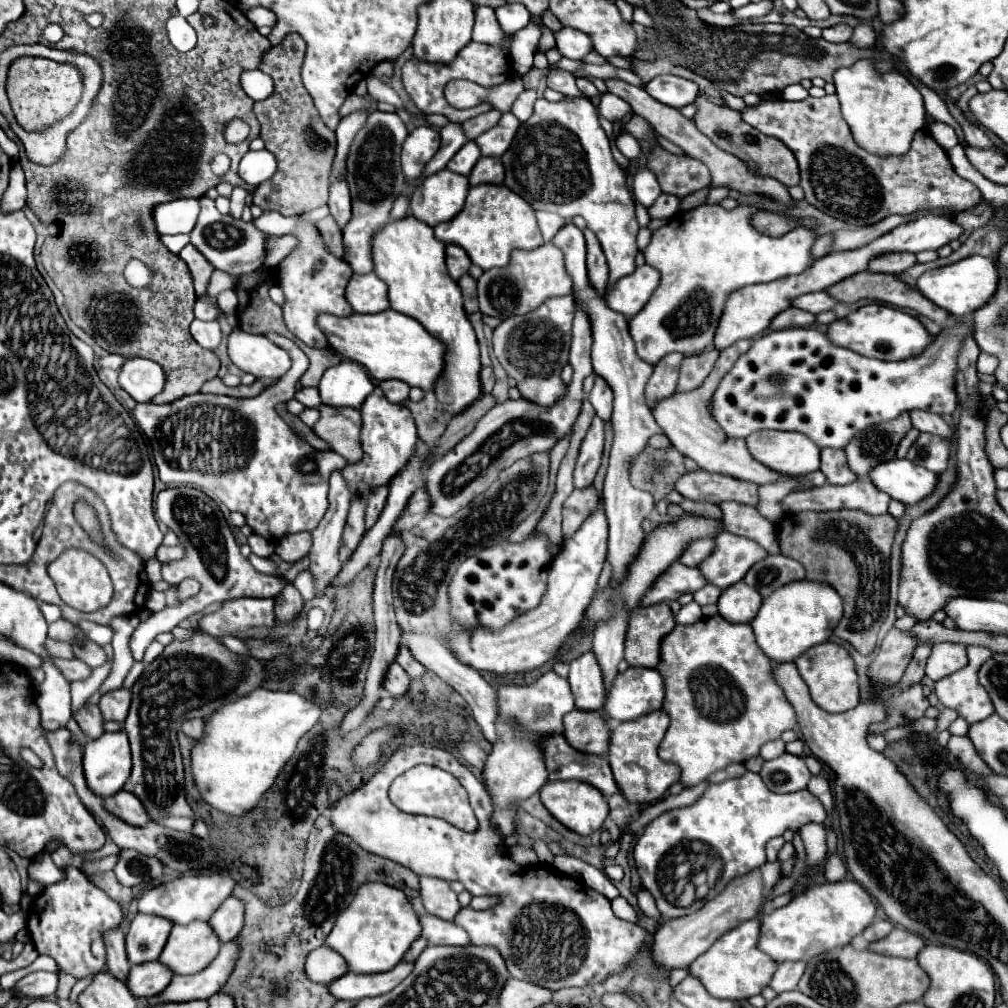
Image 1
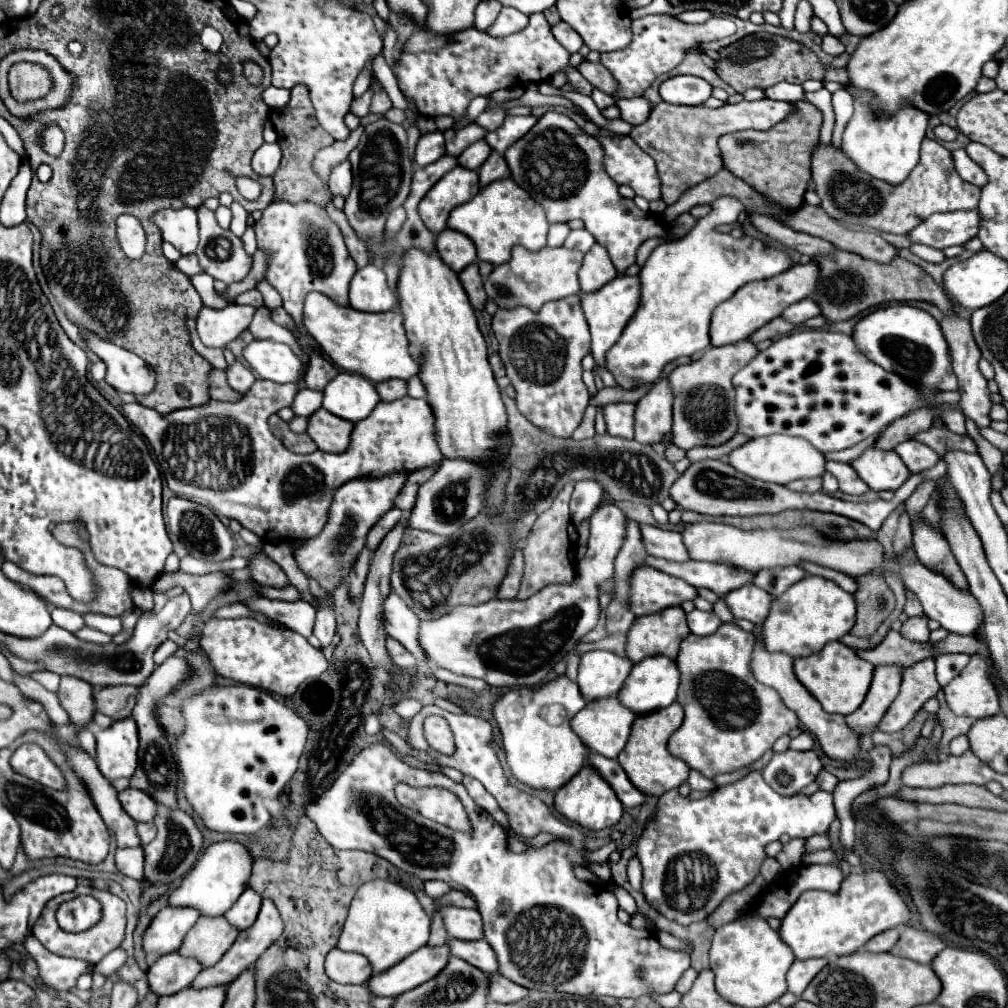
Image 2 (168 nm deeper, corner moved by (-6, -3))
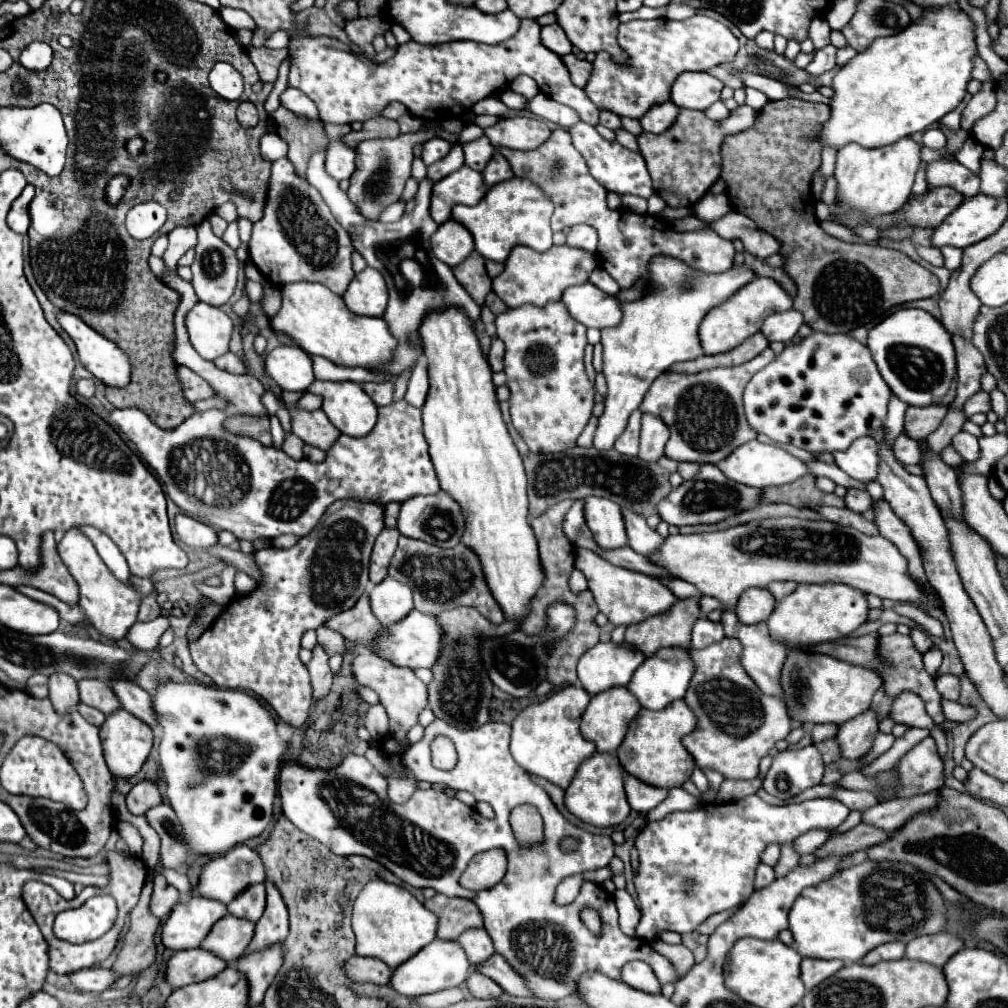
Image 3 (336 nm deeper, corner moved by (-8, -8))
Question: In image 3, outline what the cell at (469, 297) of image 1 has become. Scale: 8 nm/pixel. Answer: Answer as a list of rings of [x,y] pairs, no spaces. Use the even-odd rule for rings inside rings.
[[[473,251],[465,261],[461,261],[455,269],[453,275],[457,281],[465,287],[465,291],[479,303],[483,305],[485,295],[491,291],[491,277],[485,271],[485,259]]]

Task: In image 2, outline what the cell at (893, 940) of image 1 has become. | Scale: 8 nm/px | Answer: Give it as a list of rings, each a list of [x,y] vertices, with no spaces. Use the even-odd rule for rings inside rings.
[[[907,928],[901,932],[901,938],[893,946],[891,954],[899,958],[915,960],[919,964],[929,964],[943,948],[945,948],[945,942],[941,938],[935,938],[925,930]]]

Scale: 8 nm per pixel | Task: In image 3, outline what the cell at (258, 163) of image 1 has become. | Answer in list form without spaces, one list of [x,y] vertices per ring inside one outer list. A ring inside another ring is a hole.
[[[265,133],[259,141],[261,157],[267,161],[277,161],[287,155],[287,143],[277,133]]]

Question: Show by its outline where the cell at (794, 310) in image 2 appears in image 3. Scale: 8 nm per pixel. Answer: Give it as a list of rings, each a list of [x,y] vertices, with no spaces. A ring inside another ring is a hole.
[[[791,309],[791,311],[769,315],[761,325],[761,333],[769,339],[769,343],[773,343],[773,341],[787,343],[797,335],[797,329],[801,325],[803,325],[801,313]]]

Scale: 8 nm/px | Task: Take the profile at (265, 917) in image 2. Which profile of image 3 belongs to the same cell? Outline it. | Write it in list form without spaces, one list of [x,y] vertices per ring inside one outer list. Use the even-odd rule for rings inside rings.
[[[271,879],[265,881],[265,887],[267,887],[267,907],[263,917],[255,925],[255,935],[245,955],[281,943],[289,935],[289,911],[285,907],[285,901]]]

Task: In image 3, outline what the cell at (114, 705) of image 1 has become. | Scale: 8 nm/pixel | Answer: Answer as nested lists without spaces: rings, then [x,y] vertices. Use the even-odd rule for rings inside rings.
[[[81,679],[81,681],[77,681],[77,685],[79,685],[79,697],[83,703],[99,709],[105,715],[119,709],[117,697],[113,697],[113,689],[109,689],[109,685],[105,681]]]

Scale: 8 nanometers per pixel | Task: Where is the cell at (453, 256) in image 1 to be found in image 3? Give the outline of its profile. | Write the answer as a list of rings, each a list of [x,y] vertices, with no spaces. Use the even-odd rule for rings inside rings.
[[[455,219],[445,221],[431,237],[431,249],[437,259],[455,267],[473,251],[473,237],[471,233]]]

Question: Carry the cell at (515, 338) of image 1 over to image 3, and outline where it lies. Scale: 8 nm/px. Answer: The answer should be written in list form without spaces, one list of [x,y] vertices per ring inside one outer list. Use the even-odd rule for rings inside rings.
[[[553,301],[553,305],[545,305],[541,309],[533,309],[533,305],[523,305],[521,309],[509,309],[497,315],[497,337],[505,343],[505,375],[507,387],[511,391],[511,421],[517,433],[523,437],[533,453],[559,453],[575,447],[577,437],[585,429],[589,417],[593,415],[595,405],[595,387],[589,381],[583,365],[583,349],[587,345],[585,325],[577,325],[569,313],[565,313],[565,305],[561,301]]]

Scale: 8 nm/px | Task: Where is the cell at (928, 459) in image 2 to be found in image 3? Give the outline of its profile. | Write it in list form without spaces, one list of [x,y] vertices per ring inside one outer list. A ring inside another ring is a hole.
[[[901,433],[895,443],[893,443],[893,453],[897,457],[897,461],[901,461],[903,465],[919,465],[921,461],[921,451],[915,439],[907,437],[905,433]]]

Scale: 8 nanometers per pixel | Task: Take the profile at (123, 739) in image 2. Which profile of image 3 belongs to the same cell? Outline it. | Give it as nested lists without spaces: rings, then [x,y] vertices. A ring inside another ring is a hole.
[[[117,709],[111,713],[105,723],[101,725],[101,743],[103,743],[103,755],[107,761],[107,767],[117,777],[133,777],[143,763],[149,757],[149,751],[153,747],[153,733],[151,727],[145,721],[139,721],[125,709]]]

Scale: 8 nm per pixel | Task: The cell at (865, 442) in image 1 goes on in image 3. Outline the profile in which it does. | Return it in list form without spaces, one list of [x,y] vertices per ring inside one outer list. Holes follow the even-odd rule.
[[[945,405],[909,407],[905,415],[905,433],[913,439],[925,439],[941,425],[945,413],[947,413]]]

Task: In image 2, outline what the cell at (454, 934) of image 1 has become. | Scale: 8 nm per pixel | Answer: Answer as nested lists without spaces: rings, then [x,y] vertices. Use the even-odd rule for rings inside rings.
[[[451,938],[447,944],[449,944],[453,956],[467,960],[469,964],[477,966],[483,972],[497,972],[497,958],[485,940],[469,940],[467,942],[467,940]]]

